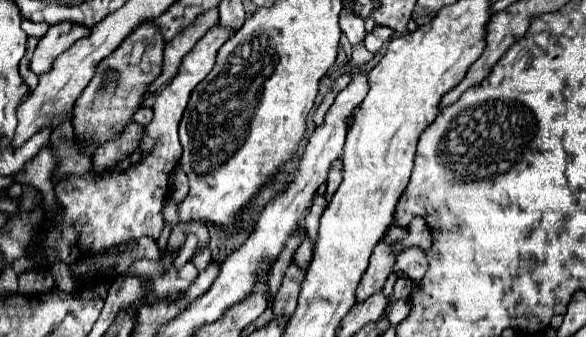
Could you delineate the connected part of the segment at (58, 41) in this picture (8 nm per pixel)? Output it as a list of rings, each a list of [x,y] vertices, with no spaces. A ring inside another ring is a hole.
[[[59,22],[47,30],[47,34],[39,40],[33,58],[31,58],[31,70],[33,72],[47,72],[55,58],[69,50],[77,40],[91,34],[91,28],[83,24],[71,24],[71,22]]]

